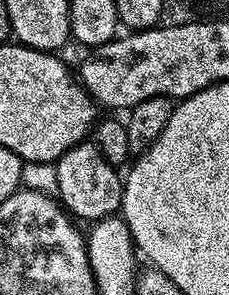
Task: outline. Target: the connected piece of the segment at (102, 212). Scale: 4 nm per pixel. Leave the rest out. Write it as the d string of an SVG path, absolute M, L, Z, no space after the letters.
M84 142L70 148L64 156L55 164L57 186L59 187L58 199L64 209L72 217L80 216L83 220L94 222L104 220L107 216L116 215L123 207L123 180L118 167L109 162L105 162L105 158L101 154L101 150L93 142Z

